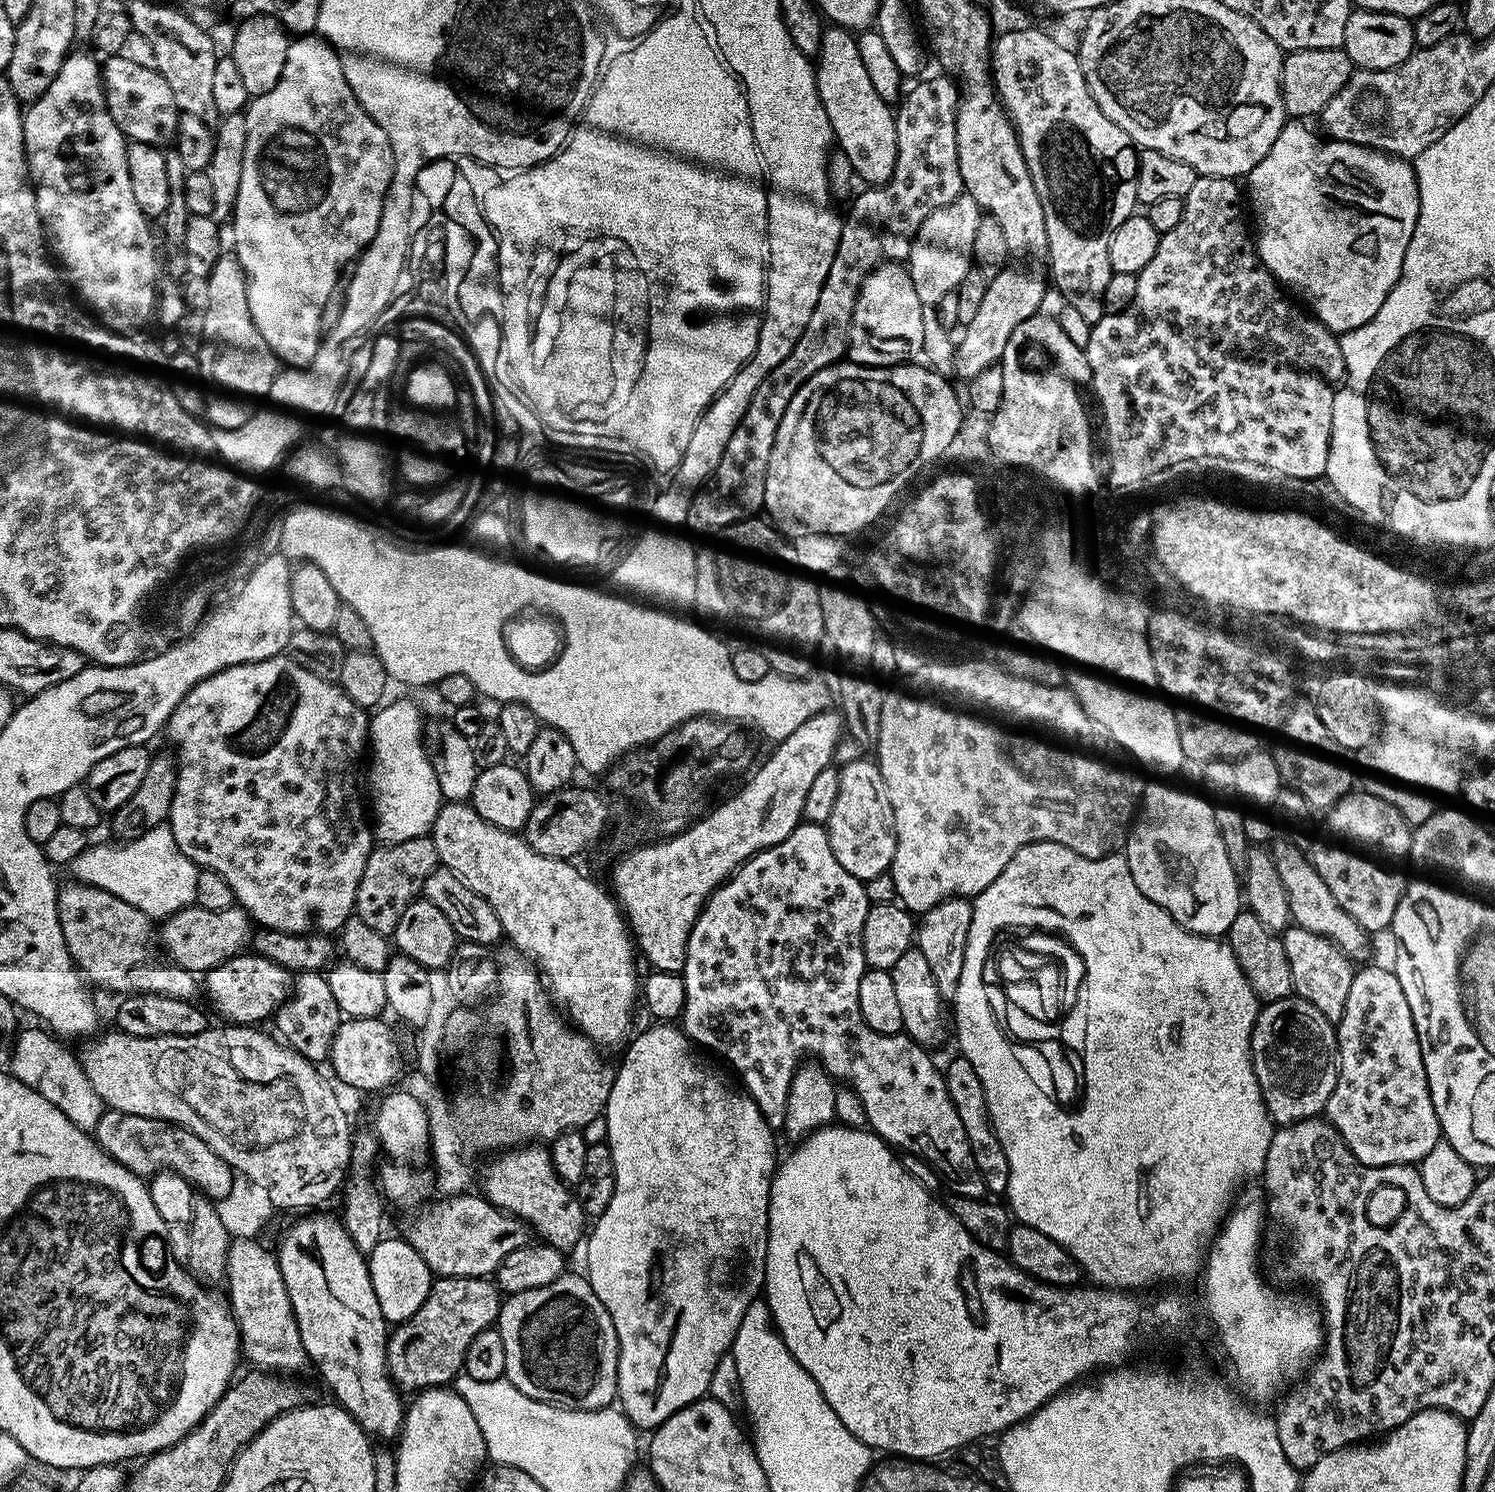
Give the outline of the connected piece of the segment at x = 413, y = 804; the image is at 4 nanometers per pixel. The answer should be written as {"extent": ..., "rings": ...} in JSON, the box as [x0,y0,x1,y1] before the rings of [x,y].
{"extent":[368,700,442,844],"rings":[[[396,700],[393,704],[385,703],[383,706],[377,707],[371,713],[370,723],[368,725],[368,739],[370,741],[370,760],[372,756],[372,765],[368,768],[368,792],[372,795],[372,808],[376,811],[376,820],[374,816],[374,836],[377,841],[386,844],[397,844],[398,842],[406,842],[406,838],[418,838],[419,836],[427,836],[432,831],[432,823],[434,818],[440,812],[442,797],[440,787],[438,786],[438,778],[434,774],[434,766],[428,757],[428,750],[424,746],[424,730],[425,721],[420,721],[420,708],[412,700]]]}

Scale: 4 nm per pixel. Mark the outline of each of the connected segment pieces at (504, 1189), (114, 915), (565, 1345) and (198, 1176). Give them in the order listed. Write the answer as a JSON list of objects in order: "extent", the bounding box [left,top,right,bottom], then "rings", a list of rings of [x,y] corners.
[{"extent":[479,1146,586,1253],"rings":[[[513,1146],[493,1156],[496,1157],[480,1176],[479,1191],[484,1199],[511,1216],[520,1217],[535,1235],[536,1232],[540,1235],[537,1237],[543,1243],[554,1246],[559,1252],[567,1253],[579,1240],[581,1243],[586,1232],[584,1211],[575,1191],[558,1178],[547,1147]]]},{"extent":[56,883,197,1002],"rings":[[[71,883],[65,888],[63,885],[56,894],[62,938],[66,938],[70,958],[91,983],[93,980],[119,994],[153,992],[191,1002],[197,999],[197,977],[185,968],[162,959],[152,917],[130,906],[130,902],[122,902],[122,898],[114,898],[114,894],[106,890],[98,890],[98,886]]]},{"extent":[498,1270,618,1412],"rings":[[[568,1270],[546,1286],[511,1293],[500,1305],[498,1327],[502,1334],[502,1346],[506,1346],[504,1376],[522,1394],[547,1404],[559,1404],[561,1408],[587,1412],[607,1408],[617,1399],[618,1338],[614,1322],[610,1322],[606,1306],[598,1302],[598,1294],[594,1294],[587,1275],[575,1276],[572,1270]]]},{"extent":[94,1110,234,1202],"rings":[[[108,1110],[98,1122],[94,1139],[103,1152],[114,1157],[127,1172],[133,1172],[135,1176],[151,1178],[161,1170],[177,1172],[187,1178],[193,1189],[215,1202],[231,1193],[234,1179],[232,1167],[218,1158],[218,1154],[214,1154],[214,1150],[210,1150],[202,1138],[177,1124]]]}]

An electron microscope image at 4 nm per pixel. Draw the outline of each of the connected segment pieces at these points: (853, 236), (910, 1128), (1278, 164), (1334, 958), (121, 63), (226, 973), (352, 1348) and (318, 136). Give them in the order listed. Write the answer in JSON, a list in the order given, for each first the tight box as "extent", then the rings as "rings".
[{"extent":[686,74,964,538],"rings":[[[940,74],[944,76],[932,76],[929,80],[924,80],[921,84],[916,84],[912,89],[907,89],[906,95],[899,101],[898,107],[895,109],[896,129],[898,130],[898,162],[894,164],[894,174],[884,184],[865,187],[864,193],[853,202],[848,208],[848,213],[843,213],[842,234],[838,238],[838,250],[834,254],[834,262],[828,264],[828,273],[826,274],[826,282],[822,282],[822,286],[818,290],[818,302],[812,304],[810,310],[810,322],[802,330],[802,334],[797,336],[794,342],[794,350],[790,350],[790,354],[786,354],[786,358],[782,358],[782,362],[778,362],[778,366],[774,366],[770,370],[770,374],[766,374],[762,378],[762,386],[758,386],[758,390],[754,394],[754,398],[750,398],[750,407],[746,410],[746,414],[742,414],[742,422],[738,422],[738,430],[734,430],[734,434],[730,434],[730,442],[726,442],[726,454],[722,454],[722,462],[718,462],[718,466],[713,470],[710,479],[701,484],[696,489],[692,504],[688,508],[688,519],[686,528],[698,535],[704,536],[700,538],[708,538],[713,534],[720,532],[726,526],[730,526],[739,520],[746,520],[755,517],[757,513],[764,507],[764,491],[766,490],[766,470],[770,466],[770,450],[774,450],[774,438],[778,434],[778,426],[782,422],[782,414],[786,414],[786,406],[790,406],[790,398],[794,398],[794,394],[798,394],[798,390],[803,384],[814,374],[818,374],[818,370],[830,367],[831,364],[839,364],[845,359],[848,351],[848,331],[850,330],[850,322],[854,314],[854,302],[860,293],[860,281],[865,280],[875,268],[879,268],[882,264],[890,264],[893,262],[907,261],[910,254],[910,246],[914,242],[914,238],[918,234],[918,226],[922,226],[922,222],[926,218],[930,218],[930,214],[934,214],[934,210],[942,210],[942,206],[950,206],[950,202],[954,202],[954,198],[958,198],[964,192],[964,183],[962,182],[962,174],[958,170],[958,162],[956,161],[956,105],[960,103],[960,89],[957,81],[951,75]]]},{"extent":[682,822,985,1199],"rings":[[[801,822],[785,840],[751,856],[734,875],[728,877],[719,888],[714,890],[714,894],[705,902],[704,908],[698,914],[698,918],[690,930],[682,973],[684,982],[682,1031],[693,1044],[709,1053],[717,1052],[718,1055],[725,1056],[732,1063],[733,1070],[740,1075],[739,1083],[742,1085],[743,1091],[752,1097],[758,1110],[762,1110],[762,1118],[774,1130],[784,1127],[788,1087],[792,1081],[792,1075],[796,1073],[798,1061],[801,1059],[799,1056],[815,1058],[827,1070],[829,1076],[839,1078],[847,1087],[855,1090],[858,1098],[862,1098],[862,1106],[866,1106],[868,1128],[881,1136],[885,1144],[901,1153],[922,1157],[939,1174],[941,1181],[947,1187],[949,1184],[953,1188],[952,1192],[955,1195],[981,1199],[985,1195],[984,1183],[974,1166],[974,1154],[970,1150],[966,1130],[962,1130],[958,1110],[954,1110],[954,1102],[950,1102],[943,1071],[938,1064],[936,1068],[935,1062],[928,1057],[931,1056],[929,1049],[914,1043],[906,1034],[883,1036],[870,1030],[870,1026],[866,1026],[866,1022],[862,1018],[862,1010],[858,1010],[858,982],[862,982],[862,974],[866,970],[862,954],[862,926],[866,922],[866,914],[870,907],[864,885],[865,881],[854,878],[854,874],[846,874],[846,870],[842,870],[842,866],[838,866],[838,858],[834,858],[834,850],[830,850],[828,829],[823,824]]]},{"extent":[1246,122,1420,334],"rings":[[[1288,122],[1274,138],[1274,146],[1254,166],[1254,170],[1246,177],[1246,200],[1250,205],[1250,212],[1256,215],[1254,220],[1254,239],[1256,241],[1256,253],[1260,255],[1260,261],[1270,270],[1270,274],[1281,285],[1289,289],[1297,288],[1300,291],[1299,299],[1306,305],[1307,311],[1322,321],[1331,332],[1343,334],[1355,328],[1364,328],[1374,314],[1382,310],[1382,302],[1390,294],[1390,290],[1396,287],[1398,278],[1404,273],[1404,259],[1406,258],[1406,246],[1410,246],[1410,238],[1414,234],[1414,226],[1418,222],[1420,213],[1420,195],[1418,194],[1418,182],[1416,181],[1416,169],[1403,156],[1389,156],[1387,152],[1380,152],[1377,148],[1367,148],[1361,144],[1351,144],[1331,138],[1319,140],[1308,128],[1303,128],[1303,123]]]},{"extent":[1282,926,1354,1022],"rings":[[[1290,926],[1282,933],[1286,958],[1290,962],[1292,991],[1301,996],[1310,1006],[1318,1006],[1322,1014],[1333,1022],[1338,1022],[1346,1010],[1346,998],[1350,994],[1350,982],[1354,975],[1353,961],[1334,942],[1310,930]]]},{"extent":[100,54,181,145],"rings":[[[112,54],[105,60],[108,61],[103,61],[100,70],[100,79],[104,82],[104,101],[118,130],[137,144],[167,145],[175,137],[181,111],[174,102],[174,93],[170,91],[166,78],[162,78],[155,68],[130,62],[130,58],[123,54]]]},{"extent":[202,954,294,1026],"rings":[[[241,954],[232,960],[222,962],[217,968],[212,968],[202,980],[202,988],[208,991],[208,1000],[225,1016],[225,1021],[236,1026],[256,1026],[259,1020],[275,1017],[279,1008],[287,1002],[294,988],[294,980],[287,968],[270,962],[266,958],[255,954]]]},{"extent":[278,1214,406,1441],"rings":[[[304,1214],[301,1220],[296,1220],[284,1232],[284,1237],[280,1240],[280,1252],[278,1251],[278,1270],[286,1282],[286,1290],[290,1298],[290,1306],[294,1318],[298,1322],[298,1334],[302,1334],[302,1346],[306,1350],[309,1361],[320,1371],[322,1379],[328,1383],[328,1388],[333,1392],[335,1403],[339,1404],[348,1411],[353,1418],[364,1428],[367,1435],[372,1438],[381,1436],[384,1440],[395,1441],[400,1435],[401,1428],[404,1427],[404,1413],[406,1411],[405,1401],[400,1401],[401,1393],[393,1384],[390,1374],[388,1373],[388,1338],[390,1335],[390,1324],[384,1320],[382,1309],[378,1306],[378,1297],[374,1294],[374,1286],[371,1285],[370,1274],[368,1273],[368,1262],[365,1253],[354,1246],[350,1234],[344,1229],[343,1223],[332,1216],[316,1216],[320,1214]]]},{"extent":[230,34,394,368],"rings":[[[300,34],[289,43],[286,50],[286,66],[282,66],[282,78],[274,90],[267,94],[251,97],[244,112],[246,118],[246,154],[242,158],[242,186],[238,186],[236,211],[230,217],[232,236],[236,239],[234,255],[242,262],[242,270],[246,274],[246,298],[250,302],[250,318],[254,318],[254,326],[258,326],[258,334],[266,338],[266,346],[276,356],[281,365],[288,368],[307,368],[318,354],[318,346],[322,343],[320,323],[322,310],[330,298],[330,290],[334,290],[334,282],[338,282],[341,272],[355,261],[378,234],[378,222],[382,218],[382,206],[386,198],[386,190],[394,174],[394,154],[390,146],[390,138],[386,138],[386,130],[366,114],[366,110],[358,102],[354,90],[350,90],[350,82],[346,82],[346,74],[342,74],[340,53],[327,40],[316,34]]]}]

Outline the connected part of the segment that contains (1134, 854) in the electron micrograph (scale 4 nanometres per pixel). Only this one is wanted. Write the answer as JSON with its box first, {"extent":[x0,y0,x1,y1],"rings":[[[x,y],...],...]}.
{"extent":[1126,783,1242,938],"rings":[[[1149,783],[1140,797],[1138,815],[1128,833],[1126,855],[1134,886],[1150,902],[1162,906],[1187,932],[1220,938],[1228,933],[1234,918],[1242,911],[1242,884],[1234,866],[1230,866],[1226,846],[1222,846],[1222,834],[1218,834],[1218,822],[1214,822],[1214,807],[1201,796],[1168,784]]]}

